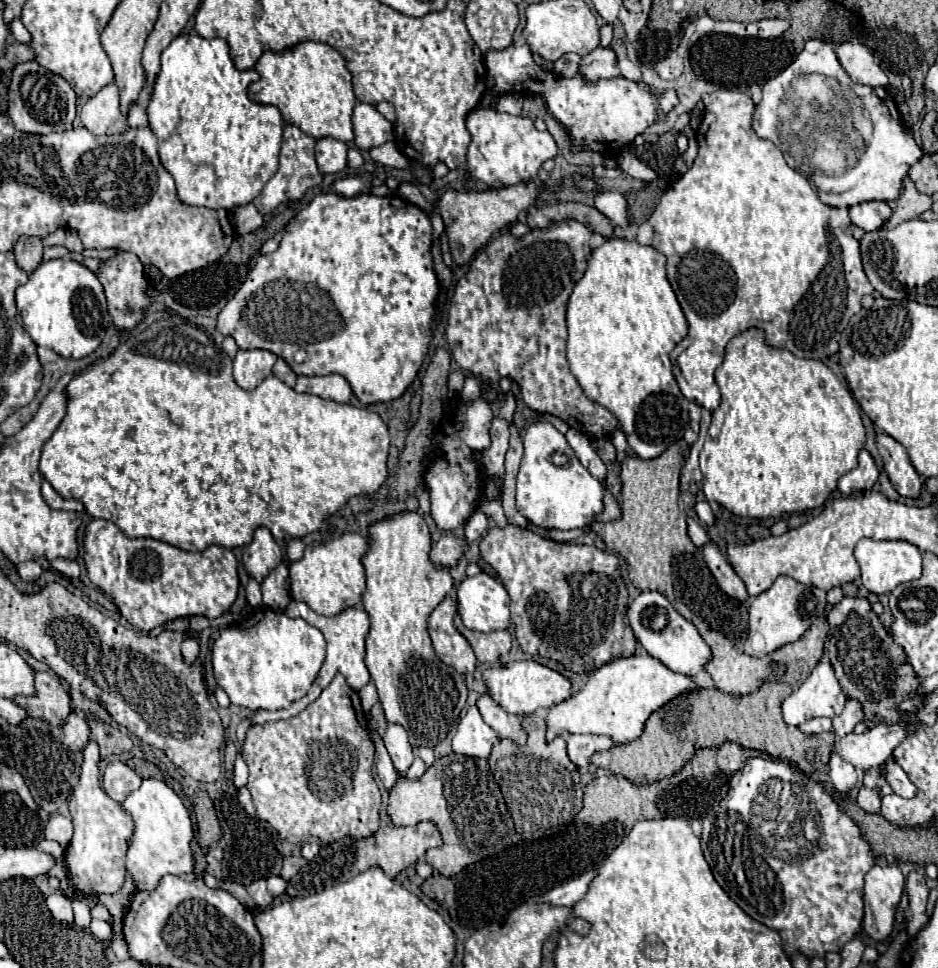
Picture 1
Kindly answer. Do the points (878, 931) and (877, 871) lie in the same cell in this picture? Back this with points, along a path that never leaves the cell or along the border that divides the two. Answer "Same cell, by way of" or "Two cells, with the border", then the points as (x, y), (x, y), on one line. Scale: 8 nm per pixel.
Same cell, by way of (875, 906), (880, 883)

